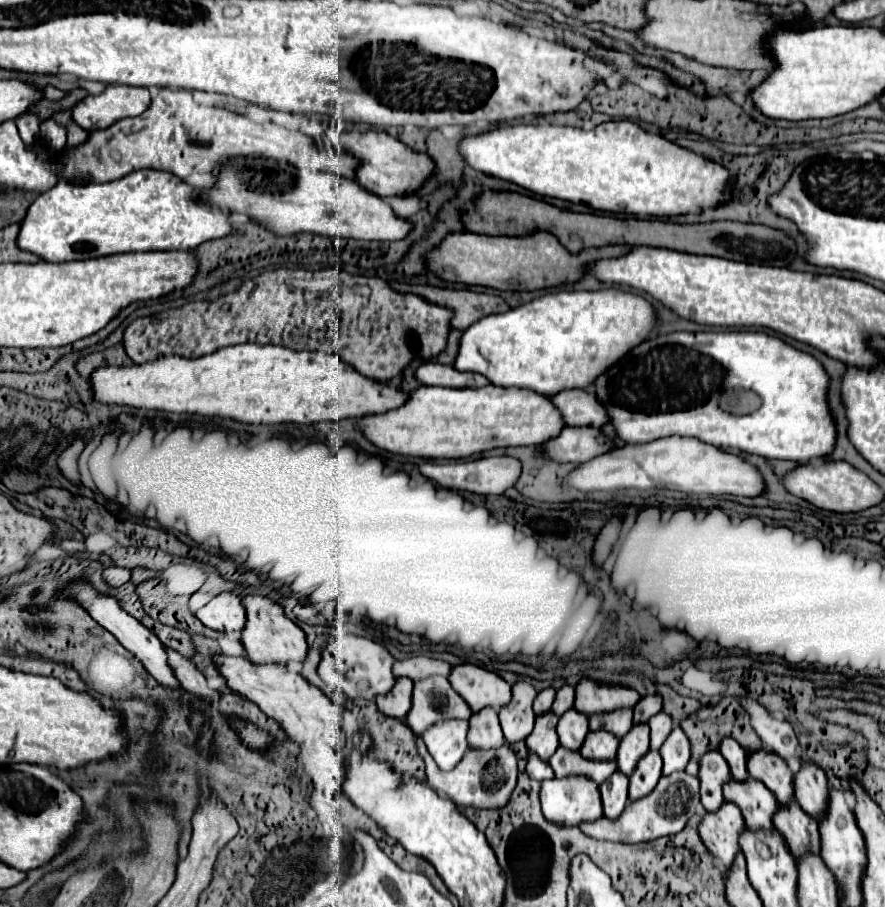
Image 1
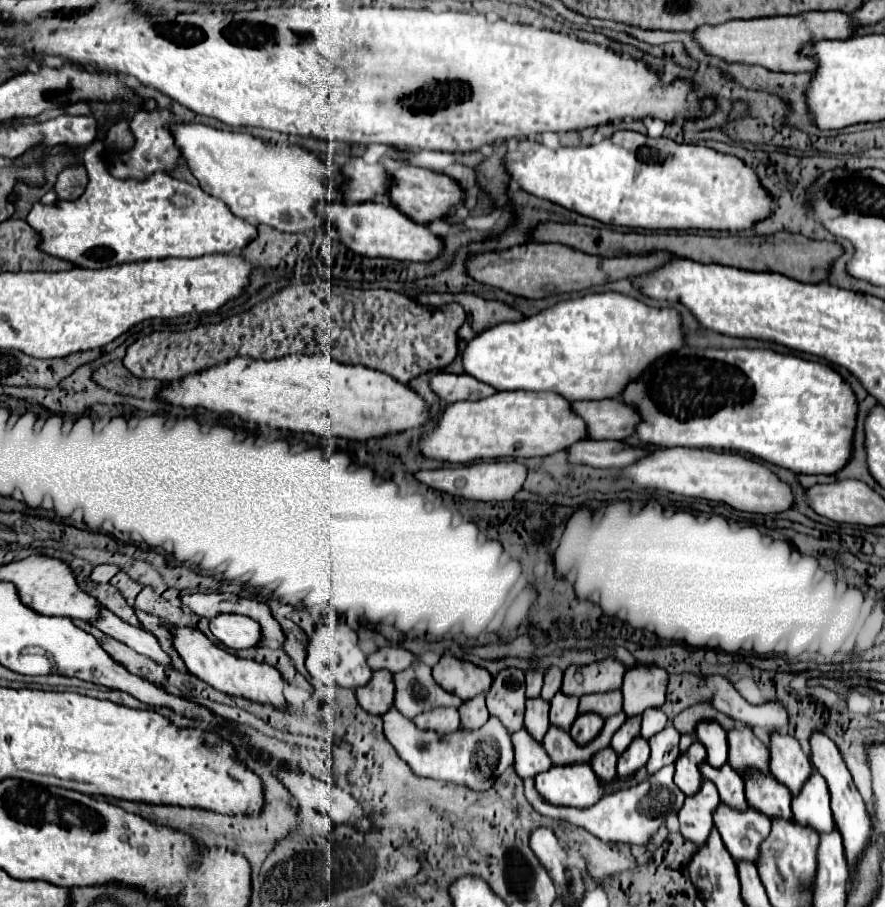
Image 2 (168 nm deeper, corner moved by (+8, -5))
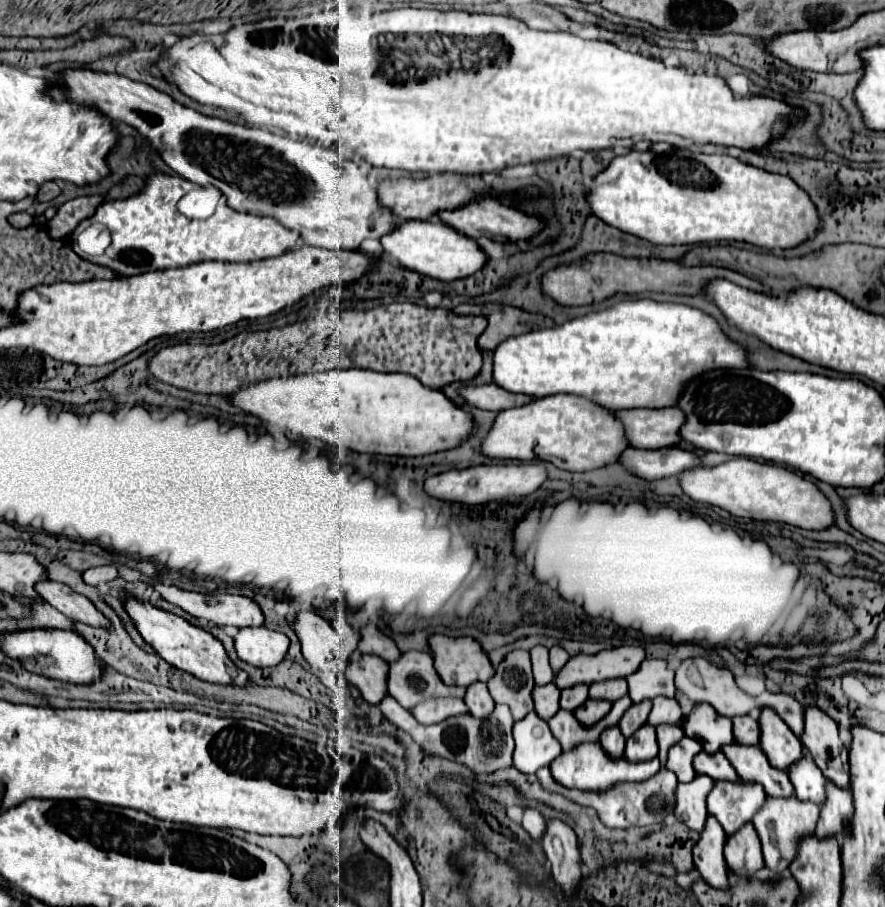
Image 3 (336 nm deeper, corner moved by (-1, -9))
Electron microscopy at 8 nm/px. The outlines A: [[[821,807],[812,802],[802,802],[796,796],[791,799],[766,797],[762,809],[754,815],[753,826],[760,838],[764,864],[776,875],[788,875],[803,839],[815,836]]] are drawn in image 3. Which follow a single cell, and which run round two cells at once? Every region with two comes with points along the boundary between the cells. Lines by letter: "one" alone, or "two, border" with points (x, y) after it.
A: one

